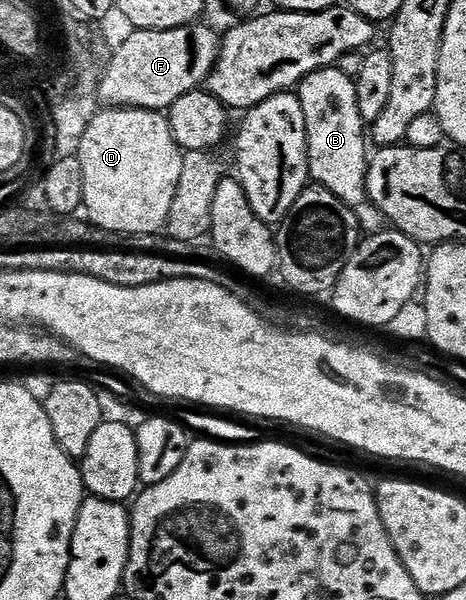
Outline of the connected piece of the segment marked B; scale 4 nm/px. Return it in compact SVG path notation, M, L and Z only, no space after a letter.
M334 66L320 68L296 89L303 106L303 118L307 126L309 147L309 174L314 185L325 188L335 198L353 209L365 234L384 232L387 221L378 208L369 200L365 189L365 175L369 169L370 153L365 153L367 125L359 114L359 98L355 98L354 77L343 74Z

